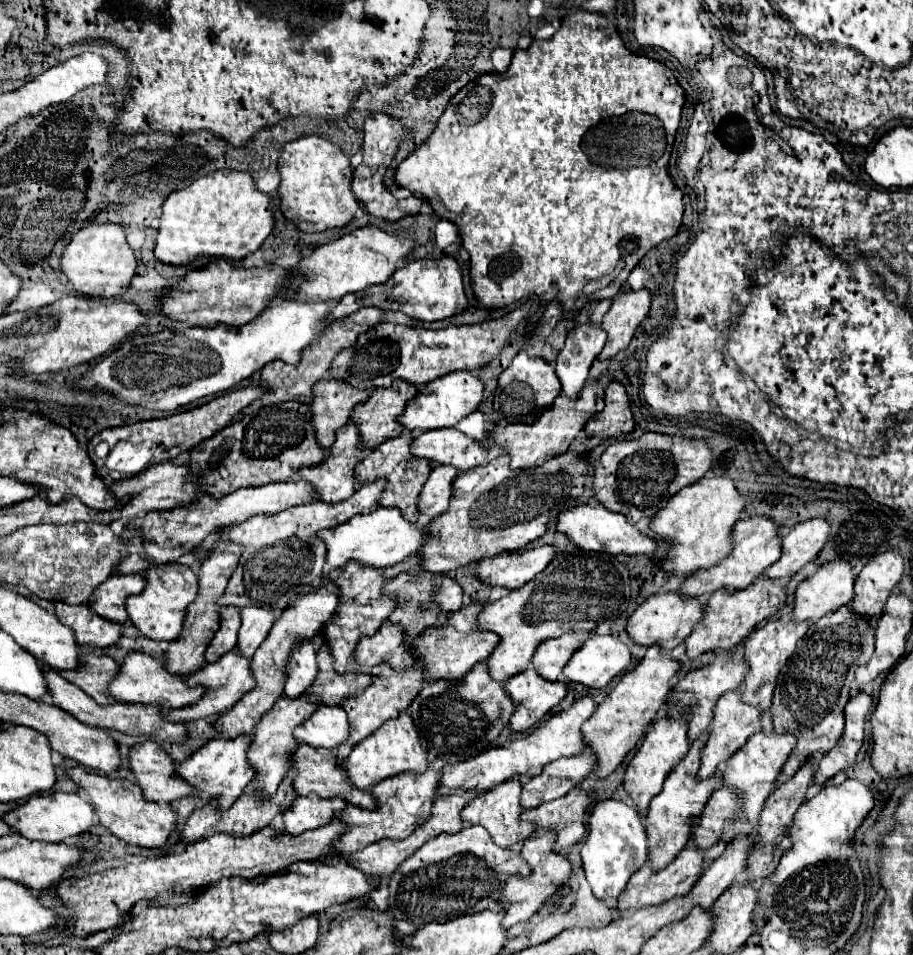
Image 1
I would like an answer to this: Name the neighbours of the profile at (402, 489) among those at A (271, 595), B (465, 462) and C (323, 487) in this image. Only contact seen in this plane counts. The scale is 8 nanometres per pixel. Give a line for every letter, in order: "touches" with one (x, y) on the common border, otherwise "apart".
A: touches (380, 492)
B: touches (415, 457)
C: touches (355, 467)

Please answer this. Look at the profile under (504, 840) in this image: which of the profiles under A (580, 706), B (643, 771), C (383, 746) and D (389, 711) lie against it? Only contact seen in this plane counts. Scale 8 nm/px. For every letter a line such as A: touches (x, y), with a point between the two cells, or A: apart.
A: touches (501, 783)
B: apart
C: apart
D: apart

